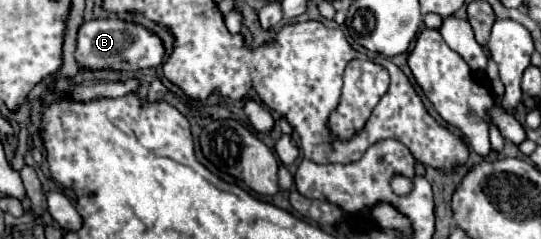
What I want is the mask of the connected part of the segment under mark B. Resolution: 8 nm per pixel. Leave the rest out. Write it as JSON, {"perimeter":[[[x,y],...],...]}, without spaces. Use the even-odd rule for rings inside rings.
{"perimeter":[[[97,19],[83,21],[77,31],[75,61],[79,69],[87,71],[141,71],[147,67],[157,67],[163,61],[163,43],[157,35],[141,25],[125,23],[121,19]],[[127,65],[127,67],[121,67]]]}

